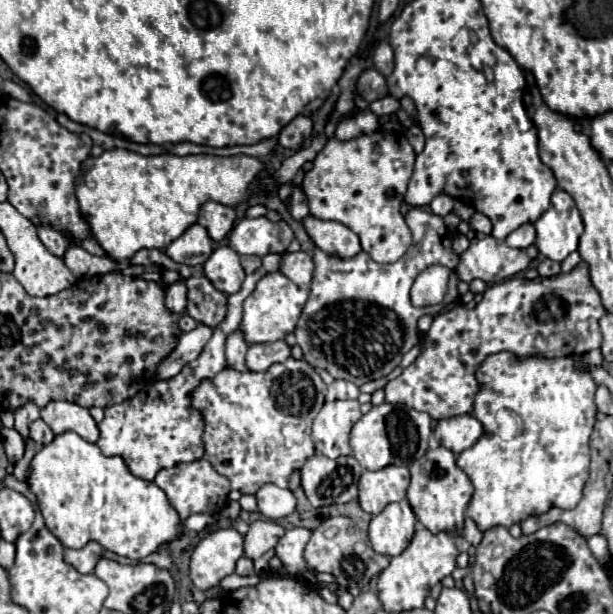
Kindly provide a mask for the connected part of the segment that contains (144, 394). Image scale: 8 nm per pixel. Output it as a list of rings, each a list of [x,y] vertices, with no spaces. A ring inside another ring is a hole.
[[[265,255],[263,265],[255,273],[245,277],[241,291],[235,295],[229,295],[229,309],[227,309],[225,321],[213,331],[213,337],[209,339],[201,355],[195,361],[187,363],[179,371],[179,375],[165,381],[153,381],[129,401],[123,401],[119,405],[111,405],[105,409],[105,419],[99,423],[101,437],[97,441],[99,449],[105,455],[121,455],[129,471],[135,477],[141,477],[145,481],[153,481],[161,469],[171,469],[179,463],[191,463],[191,461],[203,459],[205,447],[201,437],[203,437],[205,419],[203,419],[203,413],[197,407],[193,407],[191,393],[201,385],[201,381],[213,379],[219,371],[225,369],[227,365],[225,341],[241,323],[241,313],[243,313],[241,305],[249,297],[249,293],[253,293],[257,281],[263,275],[269,275],[279,269],[279,261],[281,261],[281,255]]]

